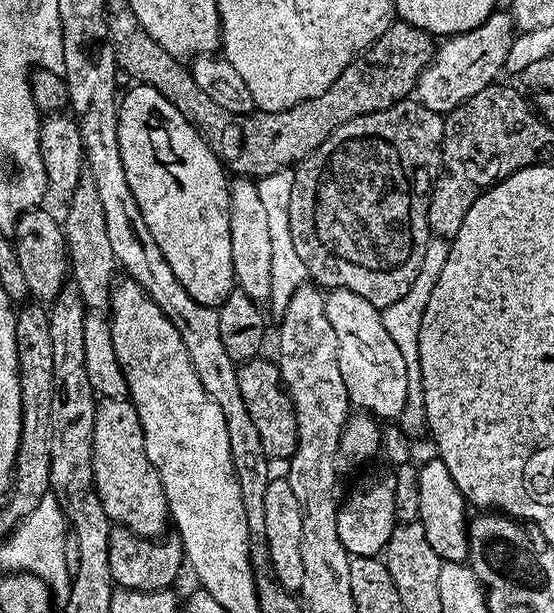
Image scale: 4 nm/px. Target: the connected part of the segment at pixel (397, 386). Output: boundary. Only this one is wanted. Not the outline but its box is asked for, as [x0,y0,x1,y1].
[325,289,407,419]

